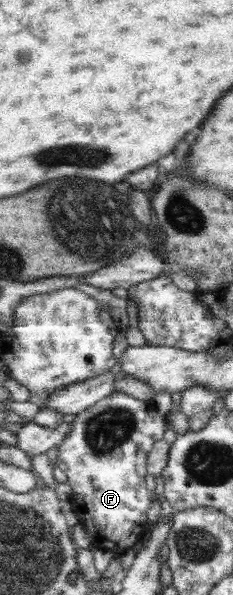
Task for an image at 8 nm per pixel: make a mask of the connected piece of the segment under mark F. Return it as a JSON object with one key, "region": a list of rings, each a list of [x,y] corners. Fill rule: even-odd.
{"region":[[[116,391],[75,416],[70,423],[70,433],[59,447],[57,467],[66,473],[68,483],[74,489],[73,511],[87,532],[92,547],[104,548],[115,553],[131,548],[138,541],[145,541],[150,532],[148,509],[156,495],[146,487],[148,458],[157,441],[164,439],[166,416],[161,415],[153,401],[140,400],[128,393]]]}

